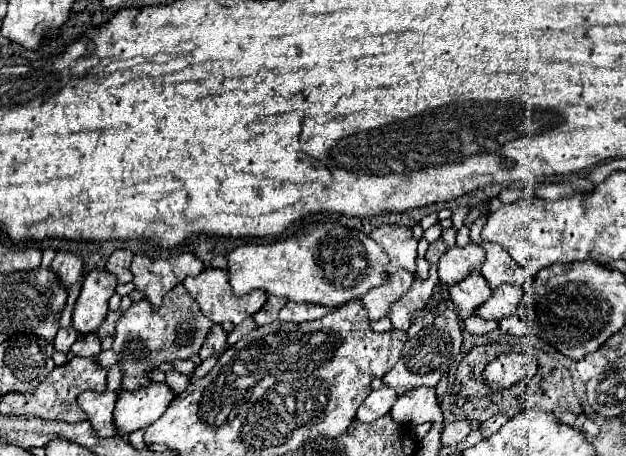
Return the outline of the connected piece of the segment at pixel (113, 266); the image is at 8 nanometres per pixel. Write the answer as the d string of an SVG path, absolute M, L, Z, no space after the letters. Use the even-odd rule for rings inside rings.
M120 249L120 251L114 251L112 257L108 259L106 263L106 269L118 277L118 283L130 283L132 281L132 273L130 273L130 261L132 261L132 251L126 251L126 249Z

